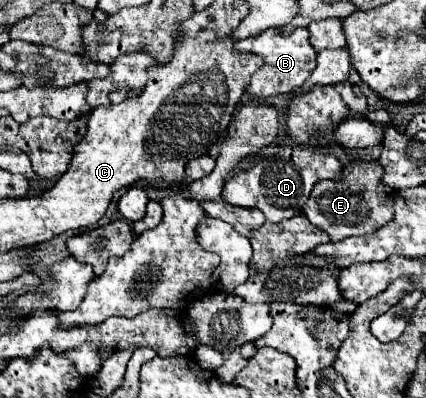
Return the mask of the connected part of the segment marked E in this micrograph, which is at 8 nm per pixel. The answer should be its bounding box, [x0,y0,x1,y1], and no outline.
[304,159,396,241]

